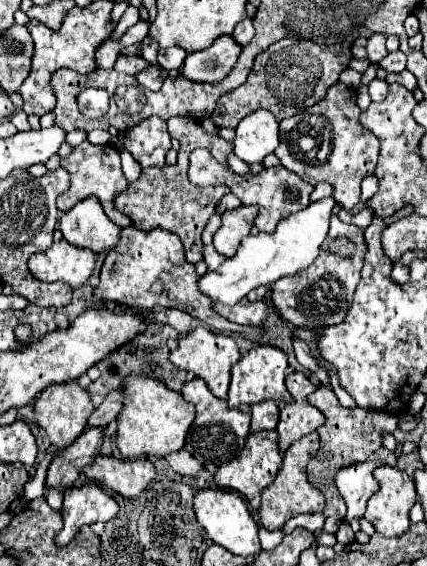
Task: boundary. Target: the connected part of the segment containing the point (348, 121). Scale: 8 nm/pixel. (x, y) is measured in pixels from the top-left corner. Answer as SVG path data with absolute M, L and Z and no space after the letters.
M336 83L320 103L280 121L280 145L274 151L280 165L292 169L292 173L300 175L306 183L330 183L334 187L334 201L344 205L348 211L360 201L360 183L364 177L374 173L378 157L378 139L360 125L358 117L360 109L356 105L356 89Z

